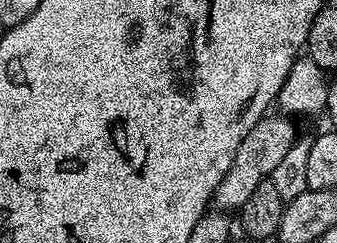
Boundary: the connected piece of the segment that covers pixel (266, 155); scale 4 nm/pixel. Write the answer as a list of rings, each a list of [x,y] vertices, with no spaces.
[[[271,112],[257,124],[253,124],[253,128],[249,128],[249,133],[245,135],[245,140],[241,140],[241,145],[233,156],[233,164],[229,164],[229,172],[225,172],[225,180],[221,180],[221,184],[217,184],[215,189],[213,206],[216,211],[239,211],[245,200],[249,200],[249,192],[253,192],[257,184],[270,179],[273,168],[281,164],[281,156],[285,156],[285,152],[289,152],[289,148],[297,141],[295,126],[291,122],[294,121],[290,117]]]

